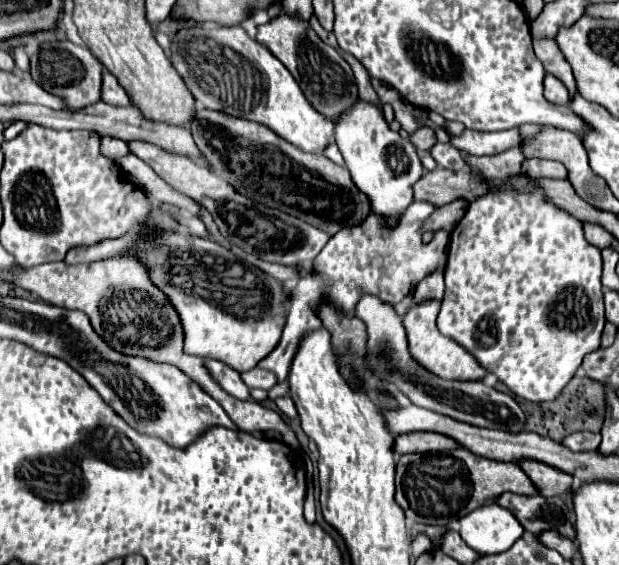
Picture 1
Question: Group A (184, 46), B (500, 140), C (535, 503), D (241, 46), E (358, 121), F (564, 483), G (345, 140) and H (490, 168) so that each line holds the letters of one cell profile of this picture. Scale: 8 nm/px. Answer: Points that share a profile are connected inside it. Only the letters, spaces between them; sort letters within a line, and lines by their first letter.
A D
B
C
E G
F
H

